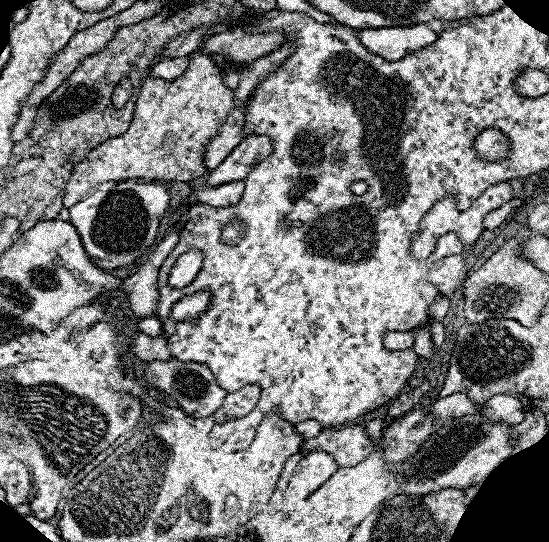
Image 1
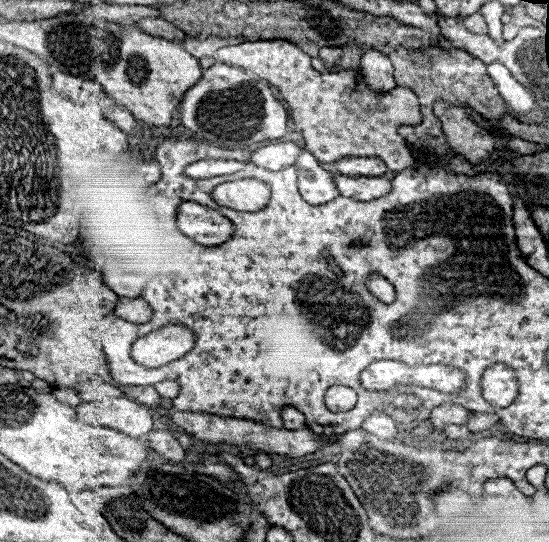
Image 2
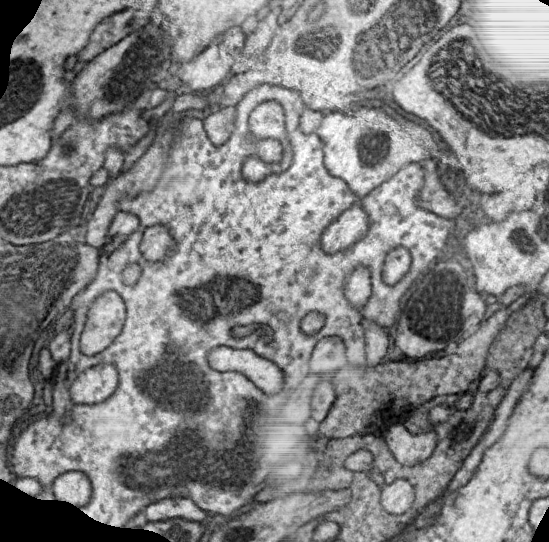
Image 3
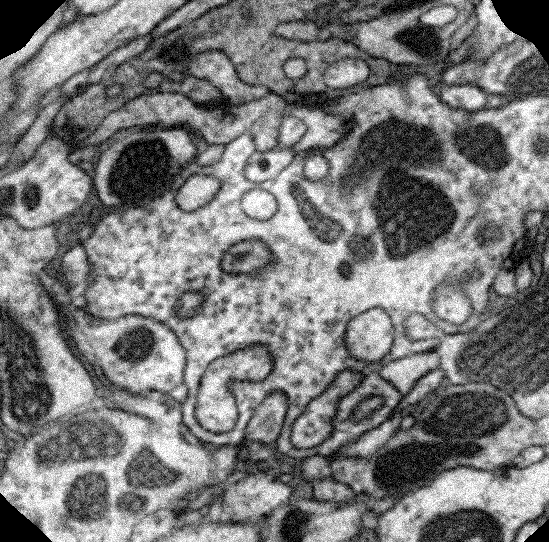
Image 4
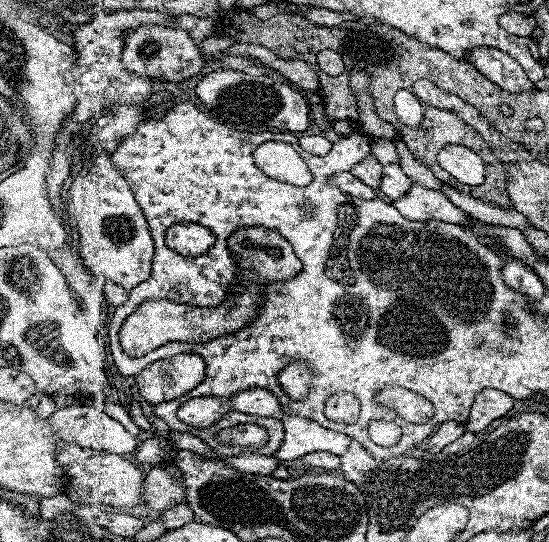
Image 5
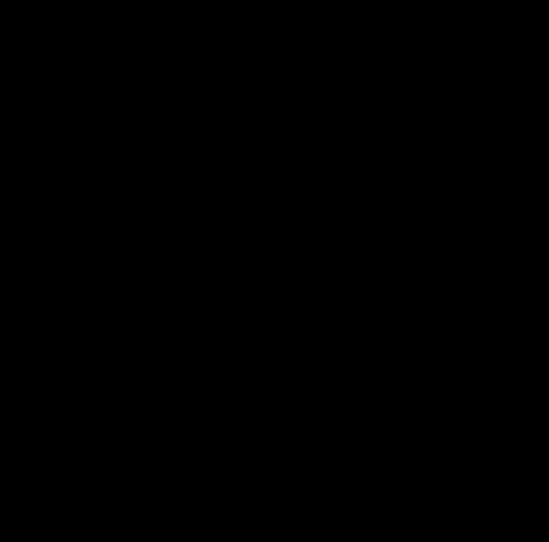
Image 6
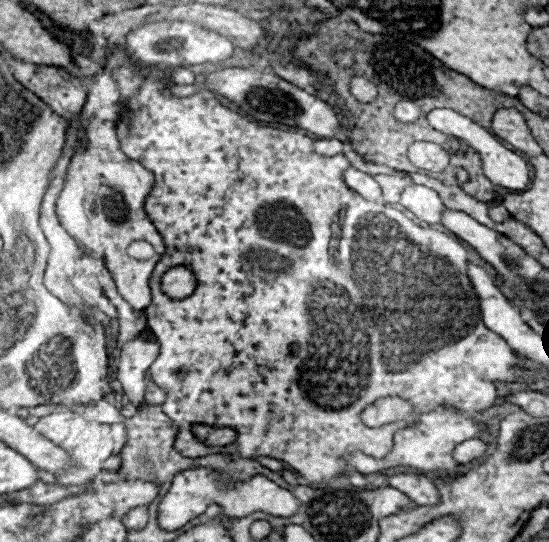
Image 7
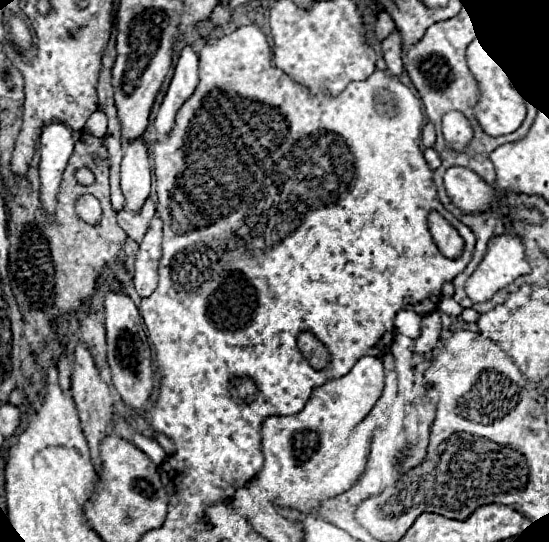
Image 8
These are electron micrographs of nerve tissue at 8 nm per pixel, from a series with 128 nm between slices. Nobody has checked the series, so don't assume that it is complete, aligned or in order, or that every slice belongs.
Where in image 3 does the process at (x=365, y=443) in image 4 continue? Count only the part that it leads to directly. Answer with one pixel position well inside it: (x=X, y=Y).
(x=112, y=164)

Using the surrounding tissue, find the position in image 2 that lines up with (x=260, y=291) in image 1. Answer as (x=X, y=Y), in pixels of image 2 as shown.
(x=250, y=270)

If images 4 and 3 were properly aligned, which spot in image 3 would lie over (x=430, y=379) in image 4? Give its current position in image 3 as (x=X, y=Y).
(x=90, y=230)

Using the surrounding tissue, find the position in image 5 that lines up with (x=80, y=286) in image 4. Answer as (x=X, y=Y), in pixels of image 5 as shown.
(x=119, y=153)

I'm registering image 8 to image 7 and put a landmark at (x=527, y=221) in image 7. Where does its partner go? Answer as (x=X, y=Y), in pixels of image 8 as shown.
(x=86, y=96)

